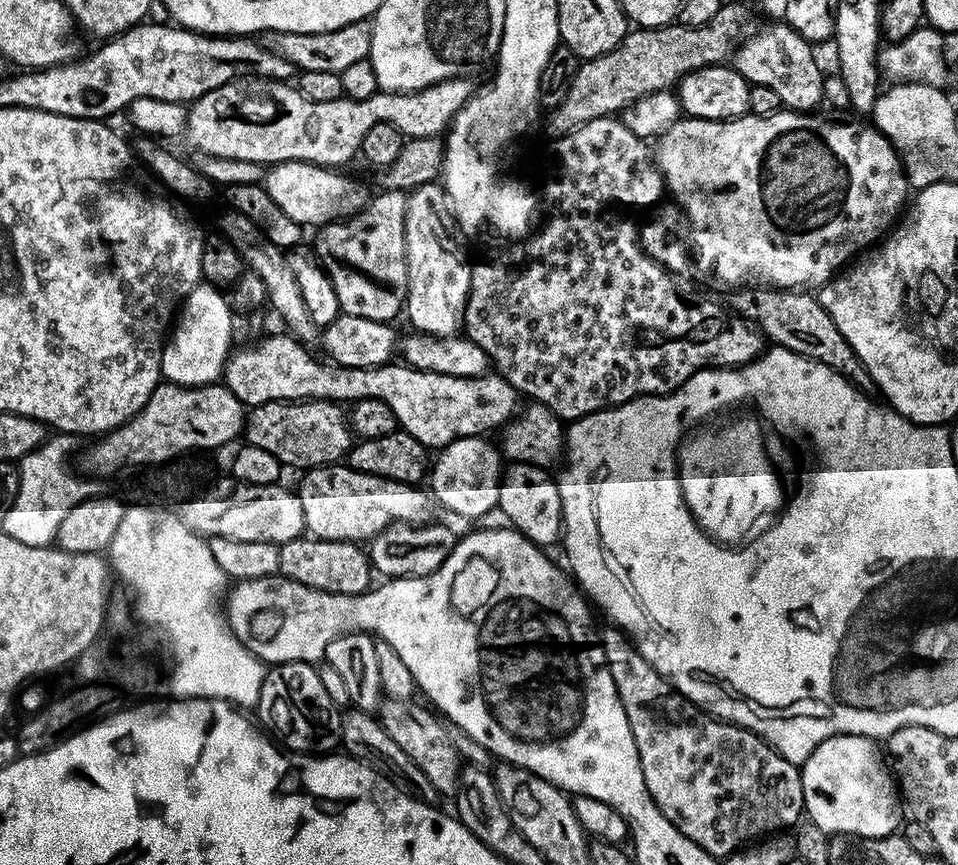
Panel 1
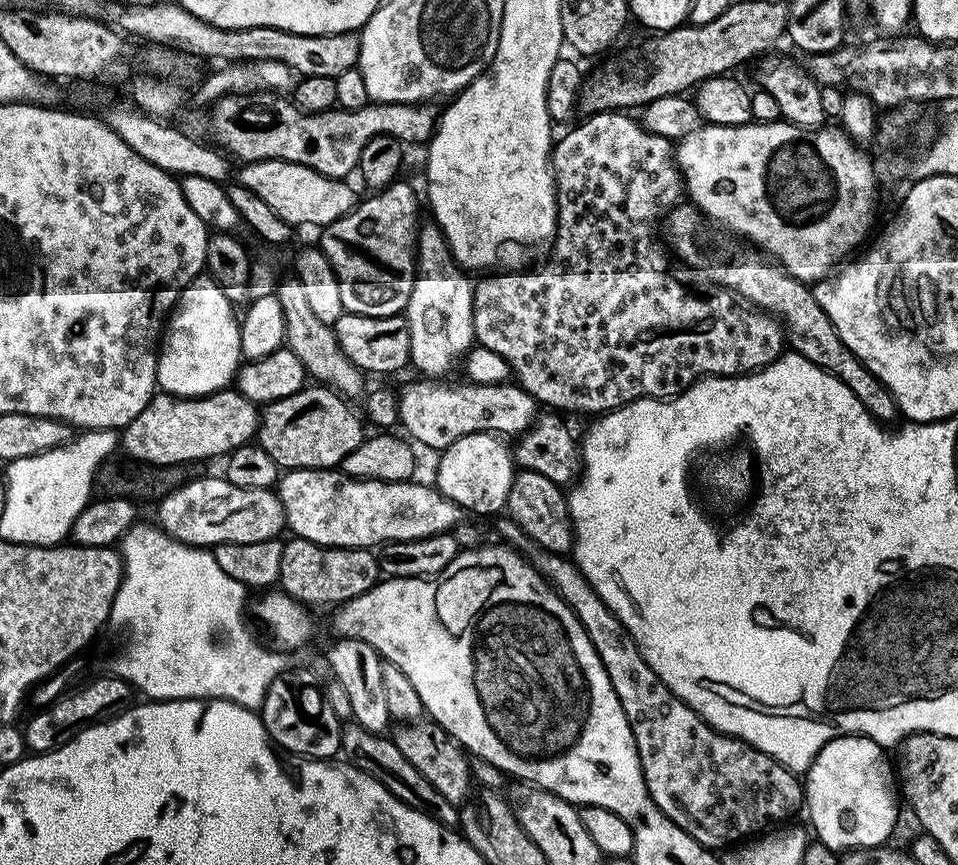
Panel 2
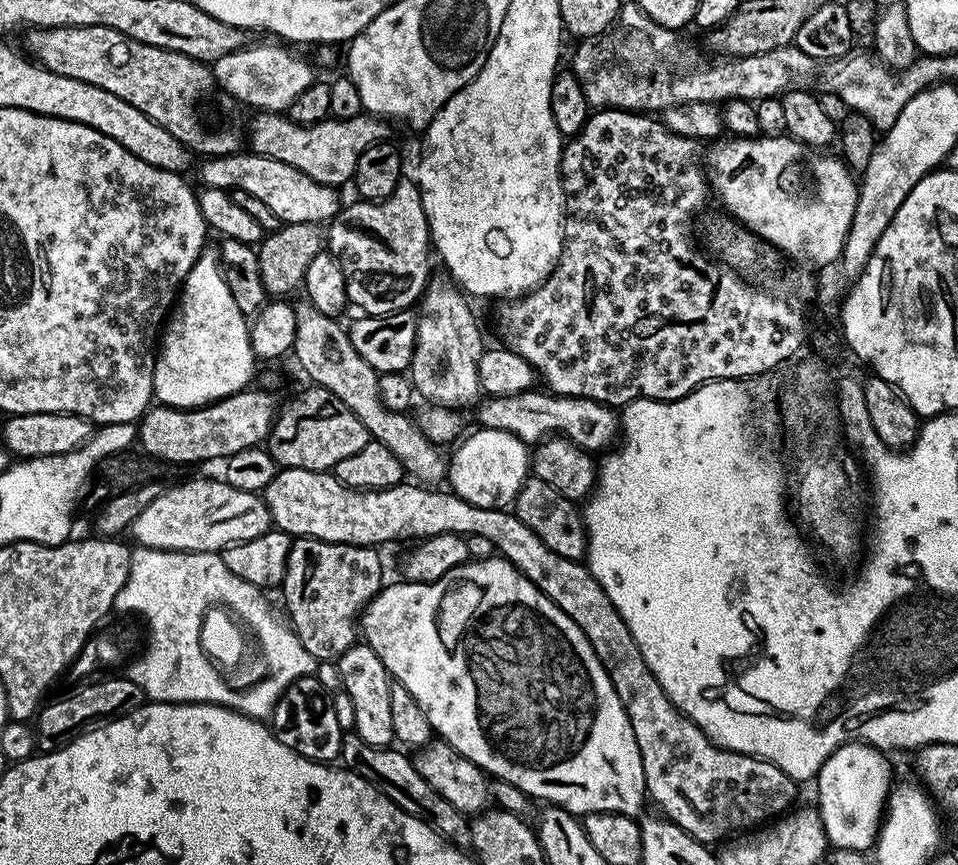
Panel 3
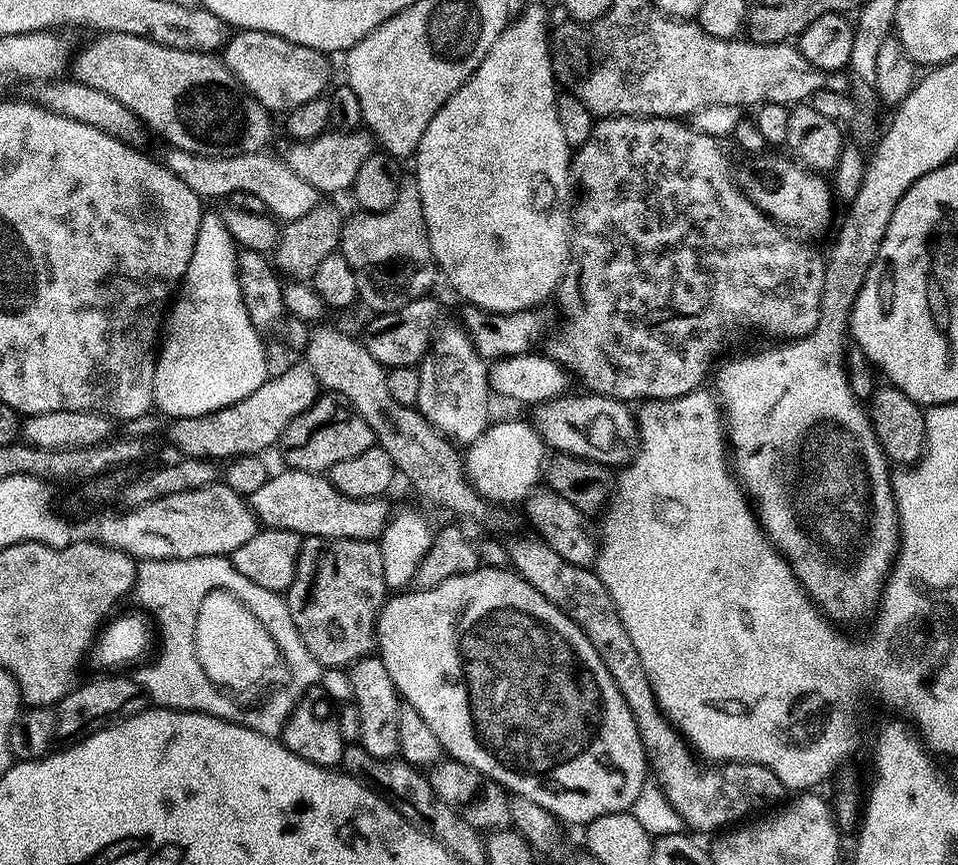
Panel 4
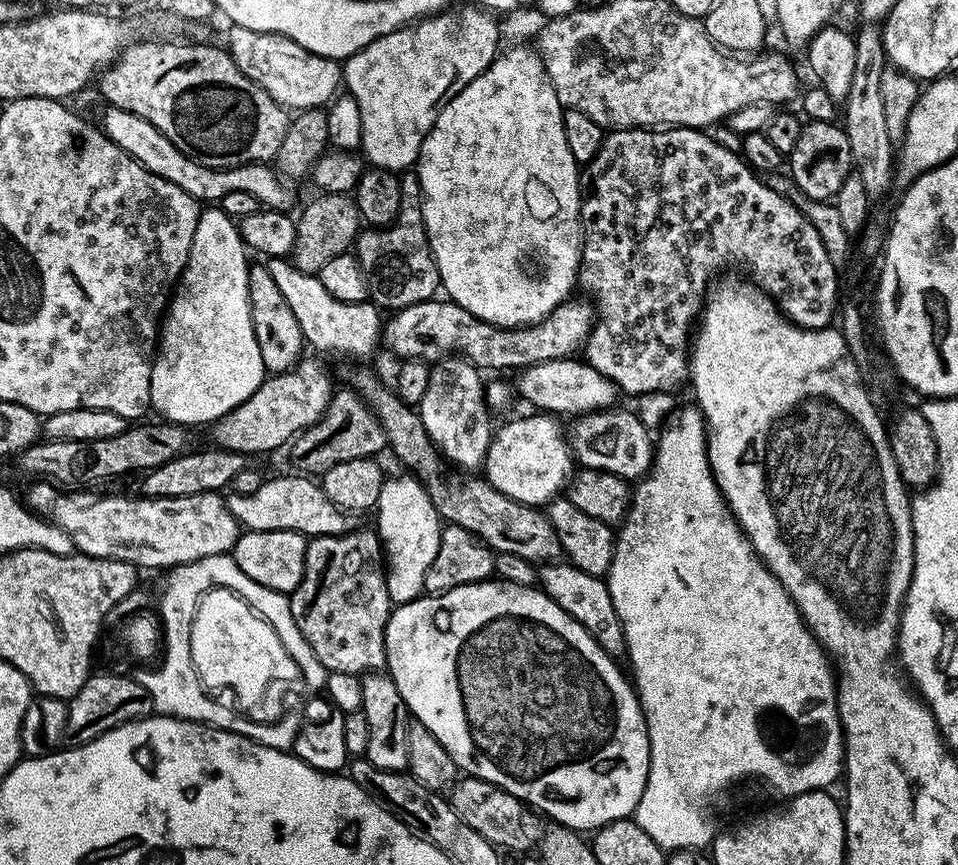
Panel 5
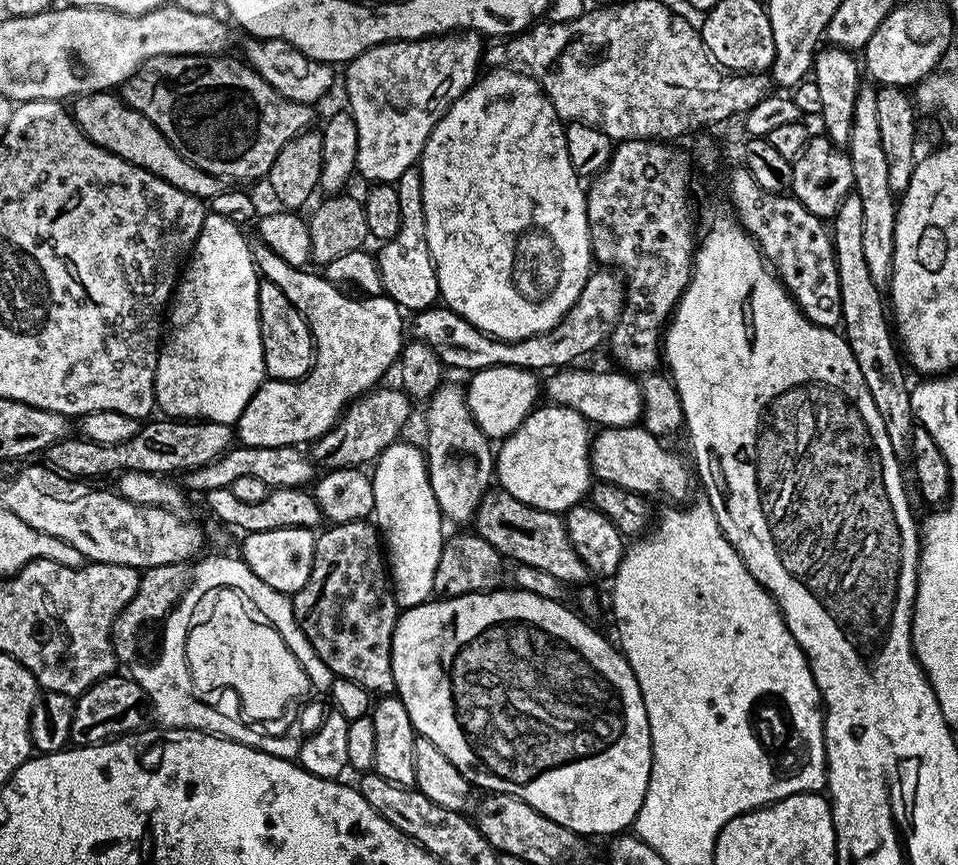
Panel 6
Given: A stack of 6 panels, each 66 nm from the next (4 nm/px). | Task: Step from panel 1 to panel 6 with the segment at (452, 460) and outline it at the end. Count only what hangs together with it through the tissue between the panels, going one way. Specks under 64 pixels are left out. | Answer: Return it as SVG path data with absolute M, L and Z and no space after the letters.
M548 402L545 405L545 408L536 406L532 409L525 420L518 425L515 432L499 441L494 452L494 476L499 487L505 488L510 494L514 494L514 498L547 512L564 514L589 495L594 483L590 455L593 433L590 431L588 421L582 414L564 408L561 404Z

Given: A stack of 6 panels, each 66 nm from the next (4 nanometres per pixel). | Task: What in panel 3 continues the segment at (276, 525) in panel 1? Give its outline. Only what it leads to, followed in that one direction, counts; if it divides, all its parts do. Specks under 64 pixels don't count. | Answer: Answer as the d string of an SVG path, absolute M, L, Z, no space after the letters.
M223 479L216 480L188 480L185 484L176 484L173 488L165 487L142 514L138 514L132 523L130 536L141 548L157 548L171 552L220 552L229 548L231 544L246 542L250 538L258 538L263 532L273 527L270 510L264 504L263 495L246 490L238 490L234 486L225 484Z

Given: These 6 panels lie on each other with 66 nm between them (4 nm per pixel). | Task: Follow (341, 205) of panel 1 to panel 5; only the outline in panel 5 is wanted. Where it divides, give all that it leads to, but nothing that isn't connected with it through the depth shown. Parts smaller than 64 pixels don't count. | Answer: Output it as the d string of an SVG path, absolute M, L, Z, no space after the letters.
M111 106L105 107L105 112L98 119L99 127L105 136L109 136L120 149L126 154L130 154L139 164L146 166L158 178L166 178L166 182L174 182L178 190L186 190L198 202L219 202L226 198L226 194L231 194L237 190L246 190L246 194L254 194L258 202L265 208L277 210L285 207L284 203L288 200L288 192L285 181L282 179L275 167L268 164L243 164L233 168L211 168L202 166L202 162L194 162L166 134L162 134L146 118L138 118L138 114L130 114L130 110L122 110Z

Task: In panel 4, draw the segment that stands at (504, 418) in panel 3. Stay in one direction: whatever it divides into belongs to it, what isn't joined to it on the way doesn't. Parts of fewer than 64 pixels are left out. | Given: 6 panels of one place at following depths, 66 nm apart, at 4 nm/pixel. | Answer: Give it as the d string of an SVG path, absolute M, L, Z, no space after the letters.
M565 394L557 400L548 400L544 404L535 405L531 409L530 423L536 429L536 433L544 439L545 445L557 453L569 452L572 456L593 460L599 464L606 464L616 470L621 466L632 463L633 456L638 451L638 420L627 403L615 400L609 396L597 396L595 394L583 394L584 396L572 396Z

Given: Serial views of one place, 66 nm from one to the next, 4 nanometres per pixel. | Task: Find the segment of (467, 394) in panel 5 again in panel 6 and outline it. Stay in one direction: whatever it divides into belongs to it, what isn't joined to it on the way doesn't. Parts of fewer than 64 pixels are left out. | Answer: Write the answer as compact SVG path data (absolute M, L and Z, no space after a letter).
M451 382L441 384L440 389L427 401L428 408L428 446L426 457L429 482L434 497L437 499L441 514L445 521L453 520L456 524L464 524L473 519L476 508L484 493L488 491L494 480L494 444L476 424L470 406L465 400L465 389Z

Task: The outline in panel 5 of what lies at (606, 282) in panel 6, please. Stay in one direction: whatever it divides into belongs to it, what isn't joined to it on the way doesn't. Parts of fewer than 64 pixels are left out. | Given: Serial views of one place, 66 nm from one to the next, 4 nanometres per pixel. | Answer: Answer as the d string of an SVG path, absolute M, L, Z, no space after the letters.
M447 298L423 300L405 308L395 309L389 315L392 317L389 320L387 317L383 321L382 344L383 347L388 347L394 355L400 356L399 359L401 361L423 360L425 362L435 362L453 354L459 354L481 370L487 370L487 368L497 368L500 372L506 371L507 368L523 370L534 366L538 362L566 360L575 357L583 349L585 342L588 340L588 335L592 333L592 329L597 321L596 309L591 299L576 299L569 298L563 300L553 312L546 314L546 318L542 318L538 322L527 324L521 328L499 328L498 326L494 326L490 322L486 322L482 318L470 314L470 310L458 306L455 302Z

